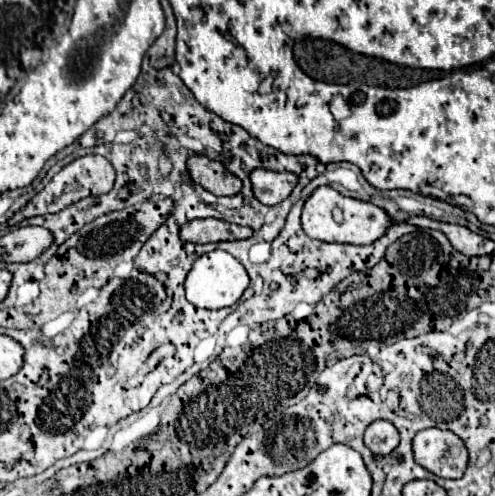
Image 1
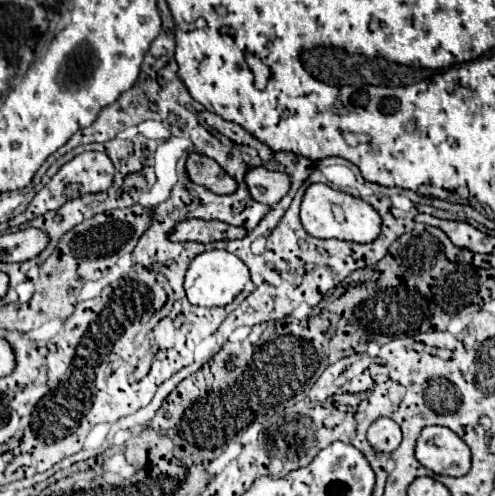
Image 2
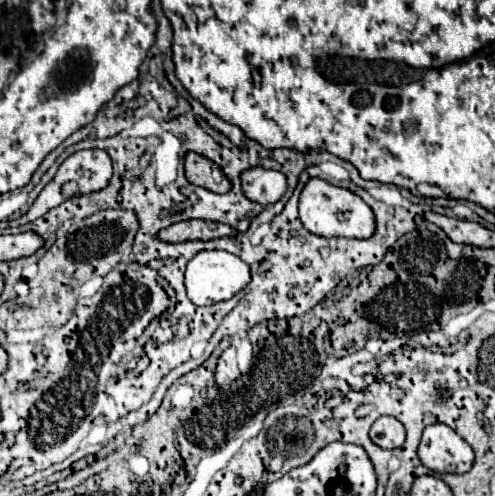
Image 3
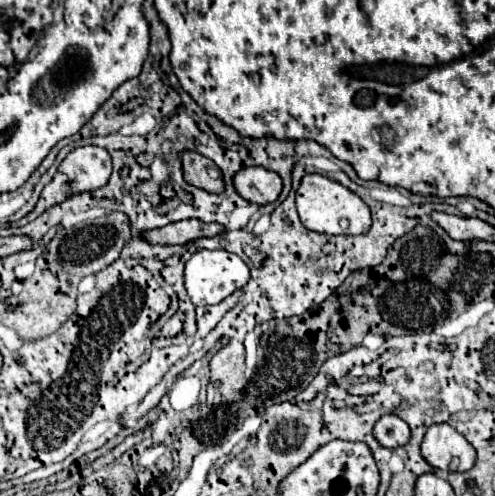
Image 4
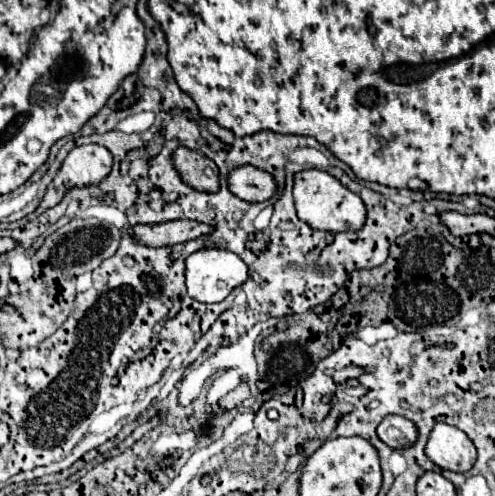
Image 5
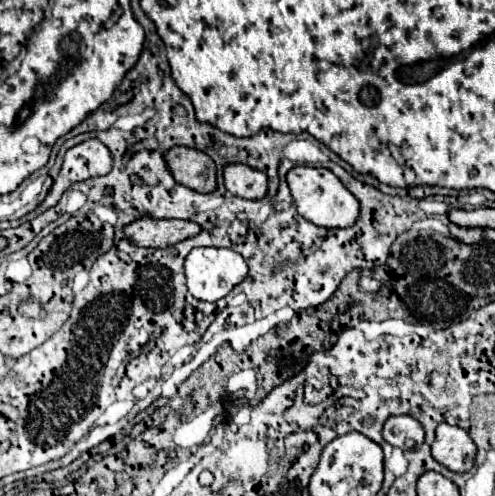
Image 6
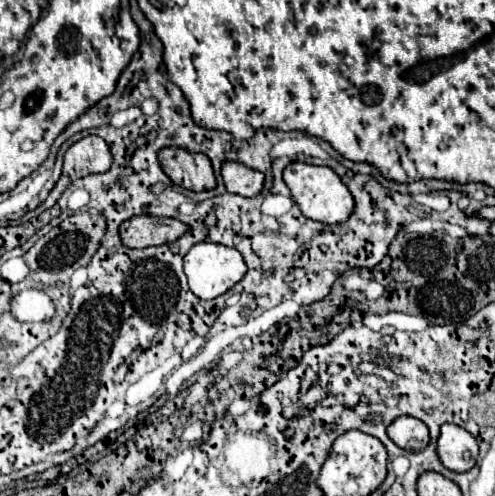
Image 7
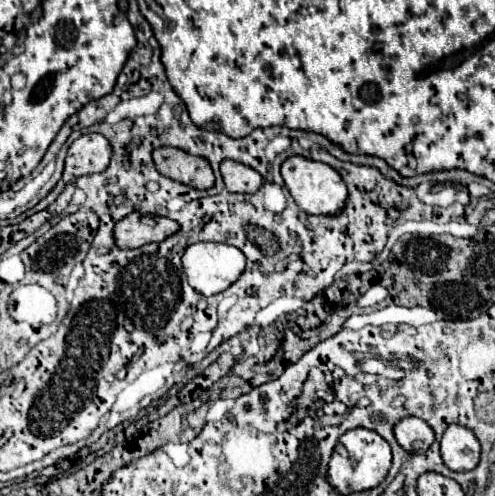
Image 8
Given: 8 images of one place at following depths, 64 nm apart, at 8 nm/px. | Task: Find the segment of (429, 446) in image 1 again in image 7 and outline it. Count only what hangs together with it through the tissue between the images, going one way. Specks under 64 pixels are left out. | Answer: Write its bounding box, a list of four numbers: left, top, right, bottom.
[436,424,478,472]

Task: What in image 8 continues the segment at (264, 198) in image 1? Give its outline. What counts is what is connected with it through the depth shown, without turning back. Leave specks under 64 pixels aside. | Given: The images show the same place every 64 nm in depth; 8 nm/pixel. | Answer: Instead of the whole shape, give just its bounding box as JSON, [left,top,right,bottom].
[220,160,262,194]

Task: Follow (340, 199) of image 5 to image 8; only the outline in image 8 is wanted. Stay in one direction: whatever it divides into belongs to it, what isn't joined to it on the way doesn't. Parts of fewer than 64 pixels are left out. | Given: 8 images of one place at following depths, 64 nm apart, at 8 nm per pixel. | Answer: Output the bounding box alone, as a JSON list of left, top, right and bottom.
[282,156,348,216]

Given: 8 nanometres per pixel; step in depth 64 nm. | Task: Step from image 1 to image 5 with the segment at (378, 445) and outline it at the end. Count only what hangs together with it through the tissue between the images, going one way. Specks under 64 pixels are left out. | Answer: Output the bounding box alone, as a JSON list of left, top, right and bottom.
[376,416,416,450]

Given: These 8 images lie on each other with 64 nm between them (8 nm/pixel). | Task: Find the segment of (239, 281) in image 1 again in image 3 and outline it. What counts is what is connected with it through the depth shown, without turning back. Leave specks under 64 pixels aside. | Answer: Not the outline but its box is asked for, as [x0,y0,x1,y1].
[186,250,250,306]

